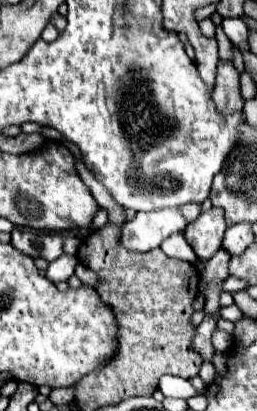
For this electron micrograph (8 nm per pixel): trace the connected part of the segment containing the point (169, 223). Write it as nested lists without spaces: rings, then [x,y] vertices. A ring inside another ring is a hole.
[[[159,209],[149,213],[137,213],[121,229],[119,243],[131,251],[151,251],[161,245],[171,233],[185,229],[187,221],[181,217],[179,209]]]

